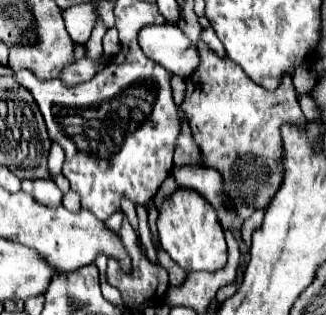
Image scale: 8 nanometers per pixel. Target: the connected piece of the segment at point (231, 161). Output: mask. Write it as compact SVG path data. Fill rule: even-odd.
M197 43L197 51L201 61L191 77L185 79L185 99L179 107L203 153L205 167L217 169L225 177L231 207L239 219L247 219L255 209L269 205L281 183L281 171L277 171L277 159L281 157L281 123L305 123L305 117L289 75L281 77L275 91L267 91L249 79L237 63L229 57L219 57L205 43Z

